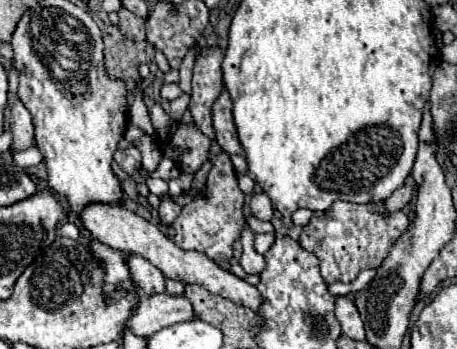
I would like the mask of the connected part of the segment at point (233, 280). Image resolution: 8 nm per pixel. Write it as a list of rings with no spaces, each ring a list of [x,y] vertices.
[[[90,204],[82,212],[82,220],[84,220],[84,226],[92,232],[92,236],[96,236],[96,240],[100,240],[102,244],[108,244],[112,248],[118,248],[122,252],[138,254],[138,256],[150,260],[156,268],[160,268],[164,272],[166,278],[180,280],[184,284],[200,284],[206,290],[210,290],[212,294],[220,294],[222,298],[226,298],[234,304],[240,304],[240,306],[248,306],[254,312],[258,312],[260,306],[262,306],[264,298],[260,296],[256,286],[244,282],[242,278],[234,276],[228,270],[222,270],[214,260],[210,260],[202,252],[178,248],[174,244],[174,240],[164,236],[154,224],[150,224],[148,220],[136,216],[134,212],[126,210],[120,204]]]

